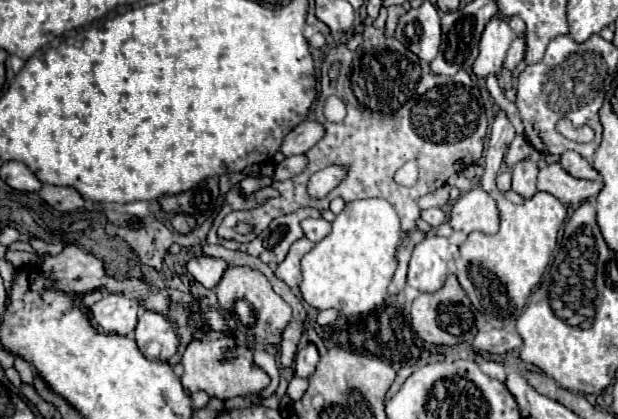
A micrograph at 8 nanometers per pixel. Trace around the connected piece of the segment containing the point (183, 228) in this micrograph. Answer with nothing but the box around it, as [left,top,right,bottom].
[172,216,196,234]

